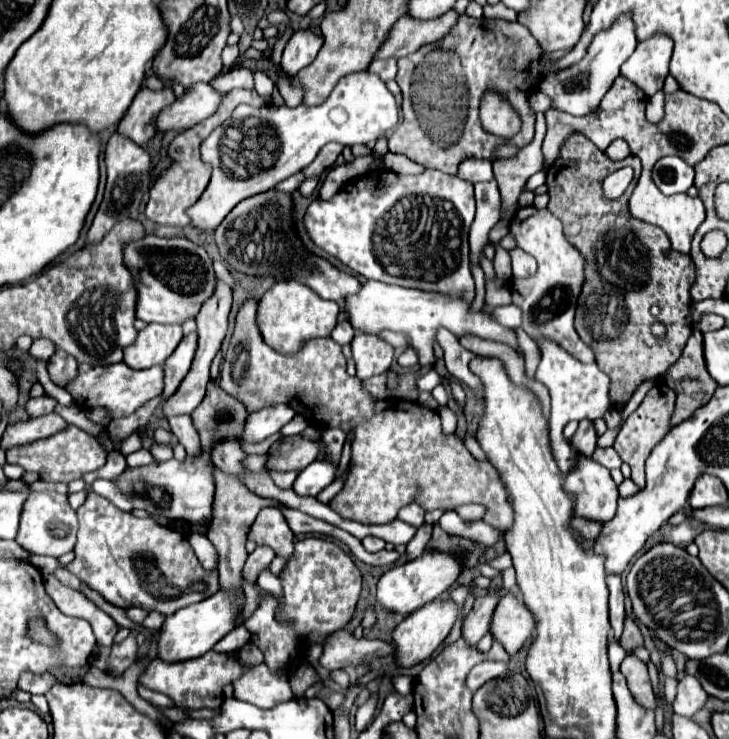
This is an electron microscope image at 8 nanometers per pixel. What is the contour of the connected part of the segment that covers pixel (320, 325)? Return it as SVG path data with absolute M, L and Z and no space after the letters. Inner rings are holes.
M296 280L276 282L262 298L258 306L258 328L264 342L270 344L280 354L294 354L312 338L330 336L338 322L338 304L332 300L322 300L314 290L306 288Z

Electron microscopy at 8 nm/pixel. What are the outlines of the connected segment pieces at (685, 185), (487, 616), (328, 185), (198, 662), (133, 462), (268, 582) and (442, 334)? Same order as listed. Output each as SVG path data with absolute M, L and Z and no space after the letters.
M664 156L656 162L652 178L654 184L660 188L660 192L670 196L686 192L694 184L694 168L678 156Z
M496 586L492 592L486 592L486 596L476 598L476 604L462 626L462 636L466 638L468 644L476 644L490 630L490 620L492 620L494 608L498 606L500 590L502 588Z
M326 179L320 188L319 197L323 200L331 199L338 192L338 187L335 179Z
M214 650L184 662L166 662L166 660L152 660L146 672L140 676L140 682L148 688L164 692L174 698L178 708L218 708L222 704L222 688L230 684L234 678L242 674L242 666L228 654L216 654Z
M142 448L142 450L126 456L126 462L128 462L128 466L146 466L146 464L152 464L152 462L156 462L156 460L152 458L152 454L150 454L148 450Z
M268 567L261 572L257 583L261 588L264 588L264 590L276 594L278 598L282 596L282 587L281 584L279 584L280 580L270 572Z
M444 328L438 330L438 338L436 340L438 340L438 344L444 350L444 362L446 362L448 372L454 378L466 382L472 390L476 390L478 396L482 396L482 384L480 384L480 380L468 370L468 362L474 358L474 354L468 352L466 348L462 348L460 342L458 342L458 338L454 334L450 334L448 330L444 330Z

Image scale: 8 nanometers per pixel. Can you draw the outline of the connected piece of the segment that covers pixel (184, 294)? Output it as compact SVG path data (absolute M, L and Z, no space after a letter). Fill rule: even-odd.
M146 234L138 240L130 240L124 246L124 264L128 266L136 286L136 318L144 322L182 324L186 318L196 316L202 302L214 292L216 274L212 268L212 260L202 246L190 242L188 238L160 238L156 234Z

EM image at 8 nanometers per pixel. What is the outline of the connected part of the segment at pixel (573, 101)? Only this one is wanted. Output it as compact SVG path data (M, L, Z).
M628 14L620 16L610 30L600 32L594 38L594 42L588 46L588 54L584 56L584 60L580 64L558 72L556 76L552 76L552 74L546 76L540 84L540 92L544 92L552 100L554 110L568 112L568 114L574 114L574 116L588 114L588 112L598 108L600 100L610 90L614 78L620 74L620 66L624 64L624 60L630 58L636 44L638 44L638 40L634 36L632 18Z

